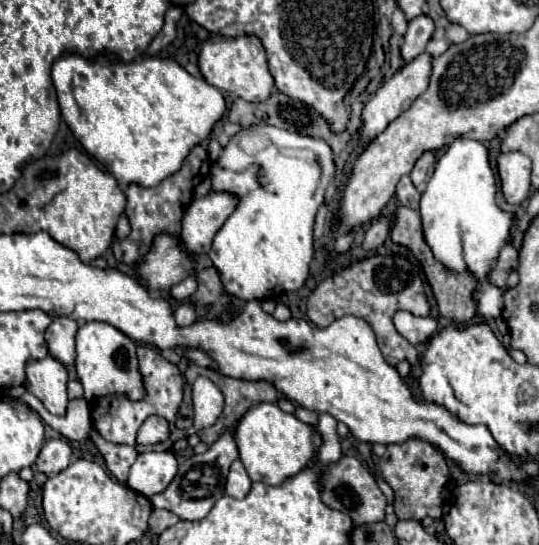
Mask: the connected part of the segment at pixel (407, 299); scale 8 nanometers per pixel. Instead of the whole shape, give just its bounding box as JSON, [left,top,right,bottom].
[308,256,430,366]

